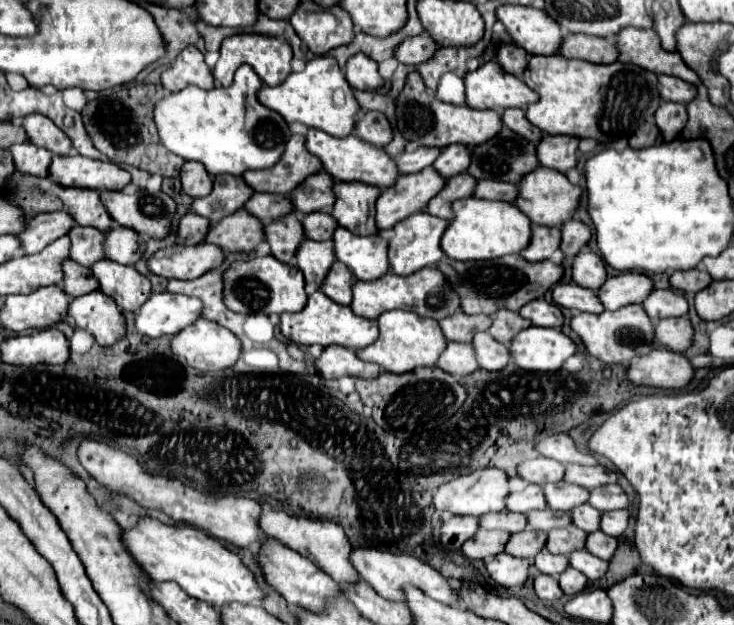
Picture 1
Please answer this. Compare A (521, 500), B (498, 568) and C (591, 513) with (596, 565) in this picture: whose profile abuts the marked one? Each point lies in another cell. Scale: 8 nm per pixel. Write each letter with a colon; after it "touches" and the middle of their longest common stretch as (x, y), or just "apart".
A: apart
B: apart
C: apart

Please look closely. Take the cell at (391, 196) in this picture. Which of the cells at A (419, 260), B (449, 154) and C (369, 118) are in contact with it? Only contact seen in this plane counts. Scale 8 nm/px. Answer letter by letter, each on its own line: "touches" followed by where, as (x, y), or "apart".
A: touches (407, 216)
B: touches (437, 172)
C: apart

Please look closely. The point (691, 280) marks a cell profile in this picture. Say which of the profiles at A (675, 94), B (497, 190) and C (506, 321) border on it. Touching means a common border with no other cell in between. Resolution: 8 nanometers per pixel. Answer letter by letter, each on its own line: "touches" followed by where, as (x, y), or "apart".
A: apart
B: apart
C: apart

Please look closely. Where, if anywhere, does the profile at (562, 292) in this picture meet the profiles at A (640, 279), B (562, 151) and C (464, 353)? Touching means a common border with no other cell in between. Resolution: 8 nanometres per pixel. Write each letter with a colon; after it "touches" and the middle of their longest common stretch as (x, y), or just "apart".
A: touches (599, 300)
B: apart
C: apart

